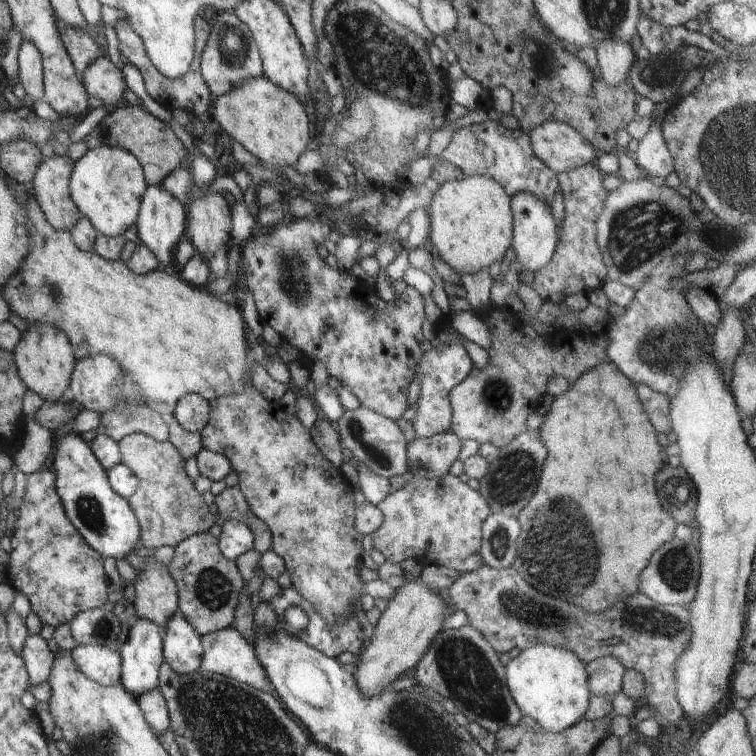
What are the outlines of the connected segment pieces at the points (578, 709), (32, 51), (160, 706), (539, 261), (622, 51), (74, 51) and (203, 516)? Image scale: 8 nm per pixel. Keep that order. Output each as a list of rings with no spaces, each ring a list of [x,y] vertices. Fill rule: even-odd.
[[[535,644],[504,663],[506,686],[523,716],[534,718],[544,731],[559,733],[580,722],[588,710],[591,695],[586,665],[570,650]]]
[[[23,40],[18,50],[18,79],[22,82],[26,95],[30,96],[32,103],[44,100],[44,74],[40,50],[34,42]]]
[[[159,686],[150,688],[148,692],[140,694],[136,699],[146,722],[151,726],[155,734],[164,734],[170,727],[170,719],[165,698],[160,692]]]
[[[520,192],[511,196],[511,209],[513,214],[512,248],[516,252],[517,267],[524,268],[534,273],[541,267],[545,267],[554,256],[556,245],[560,238],[560,223],[557,223],[552,214],[550,203],[536,198],[536,194]]]
[[[606,38],[596,44],[595,51],[602,80],[607,86],[616,86],[628,78],[630,67],[636,59],[630,42]]]
[[[60,18],[57,19],[60,38],[70,55],[76,74],[82,80],[84,70],[94,62],[94,58],[98,58],[98,56],[104,54],[86,30],[72,28],[72,26],[64,24]]]
[[[132,433],[119,442],[121,462],[139,480],[136,492],[127,500],[140,527],[140,544],[146,548],[161,546],[175,548],[186,538],[208,533],[214,526],[217,514],[198,493],[194,482],[186,473],[185,460],[168,440],[157,441],[144,433]]]

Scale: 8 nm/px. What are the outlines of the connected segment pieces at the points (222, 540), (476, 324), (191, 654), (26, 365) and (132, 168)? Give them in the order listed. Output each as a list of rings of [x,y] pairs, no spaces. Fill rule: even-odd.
[[[237,520],[225,521],[219,537],[219,549],[224,558],[235,561],[245,552],[254,549],[254,534],[245,524]]]
[[[460,311],[450,313],[447,323],[450,324],[460,336],[468,338],[488,351],[493,346],[494,341],[490,338],[490,333],[486,324],[481,322],[481,318],[475,311]]]
[[[174,614],[163,633],[164,662],[176,674],[190,675],[200,669],[202,656],[201,635],[182,614]]]
[[[40,322],[30,324],[21,335],[20,342],[13,350],[20,380],[27,386],[27,390],[38,394],[43,401],[63,400],[63,394],[68,390],[76,361],[72,346],[68,344],[68,338],[60,330],[52,328],[50,324]]]
[[[101,146],[88,152],[74,163],[70,177],[70,194],[79,212],[96,228],[109,237],[124,235],[136,224],[142,195],[147,182],[138,159],[120,147]]]

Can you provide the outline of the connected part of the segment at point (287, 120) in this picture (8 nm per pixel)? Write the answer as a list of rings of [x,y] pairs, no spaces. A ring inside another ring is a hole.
[[[260,76],[248,78],[242,86],[214,98],[211,115],[232,140],[240,142],[259,161],[268,162],[280,170],[284,166],[294,167],[308,148],[311,124],[306,111],[303,100]]]

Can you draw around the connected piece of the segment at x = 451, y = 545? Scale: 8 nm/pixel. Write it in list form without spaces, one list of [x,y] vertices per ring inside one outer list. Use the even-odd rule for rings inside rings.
[[[449,472],[436,479],[408,477],[400,490],[389,494],[377,507],[383,514],[383,521],[380,528],[371,534],[372,544],[378,552],[384,554],[388,562],[400,565],[402,560],[414,558],[422,566],[437,564],[459,573],[469,573],[483,565],[481,528],[491,510],[479,491],[472,489],[460,478]]]

